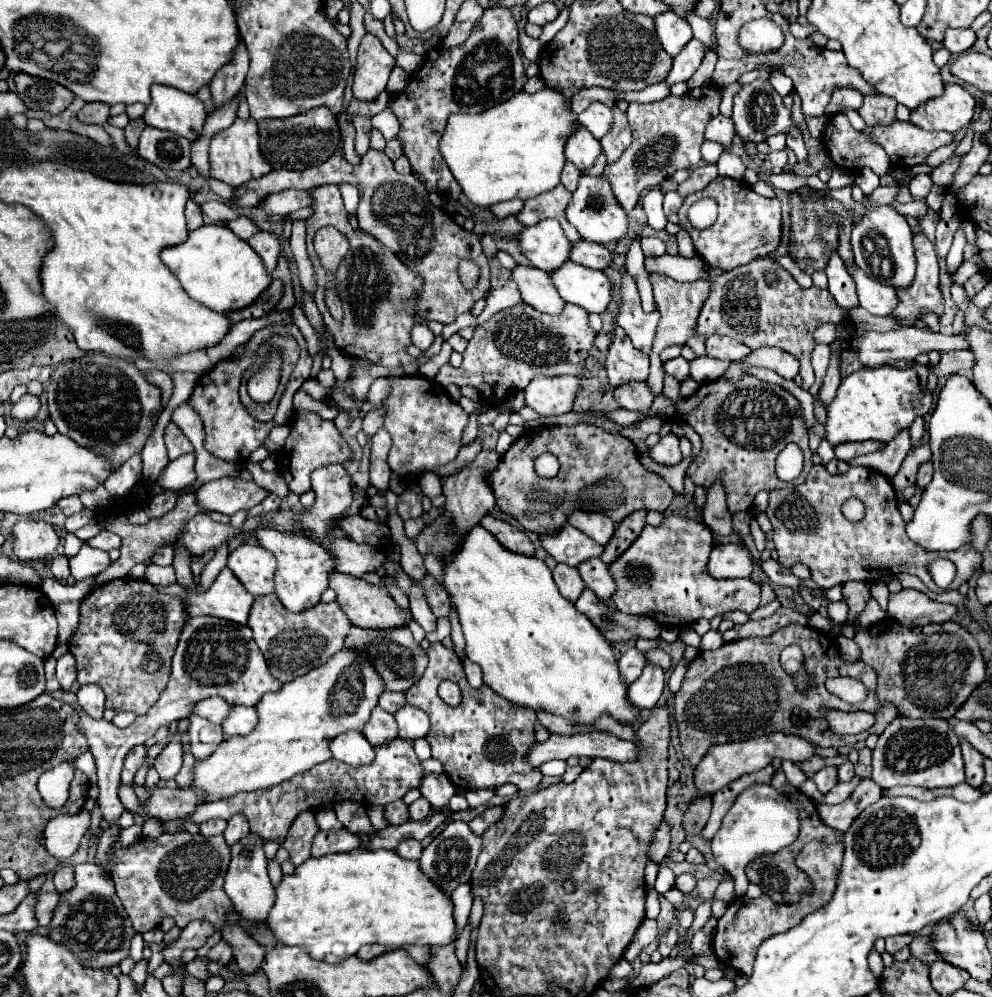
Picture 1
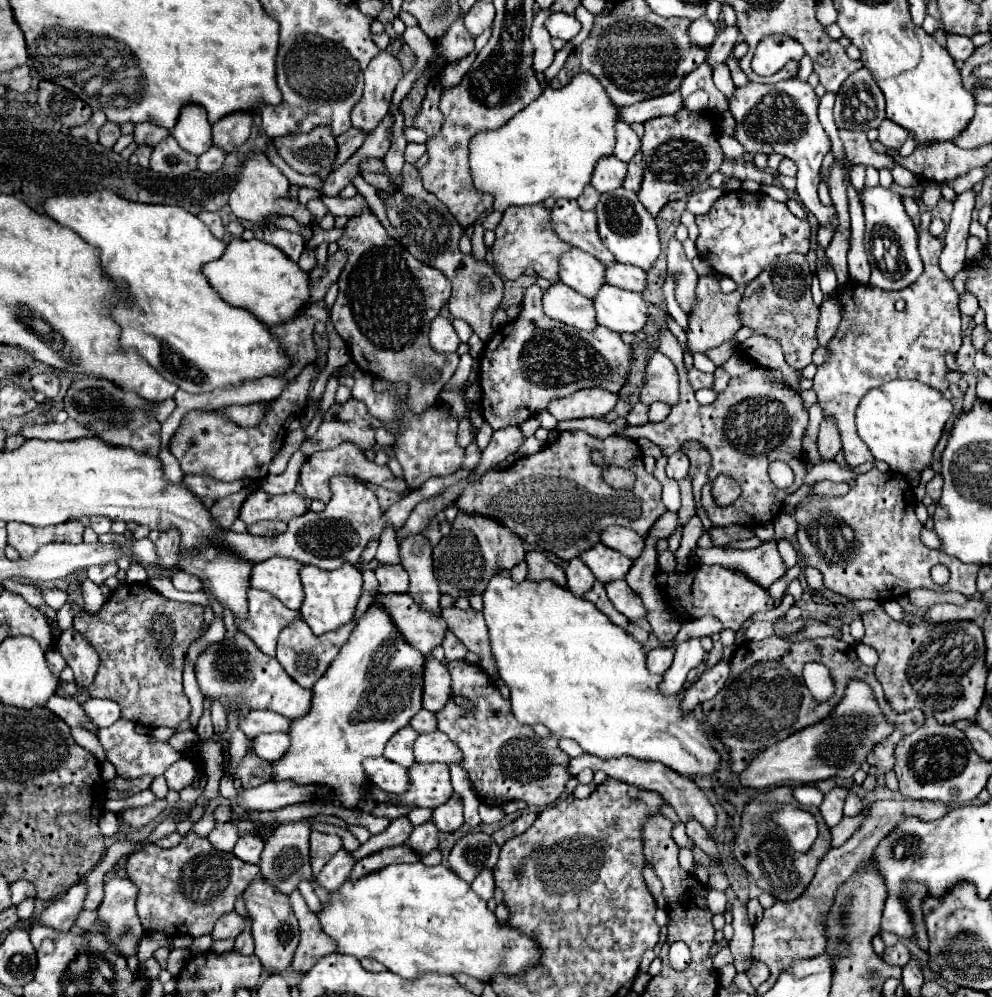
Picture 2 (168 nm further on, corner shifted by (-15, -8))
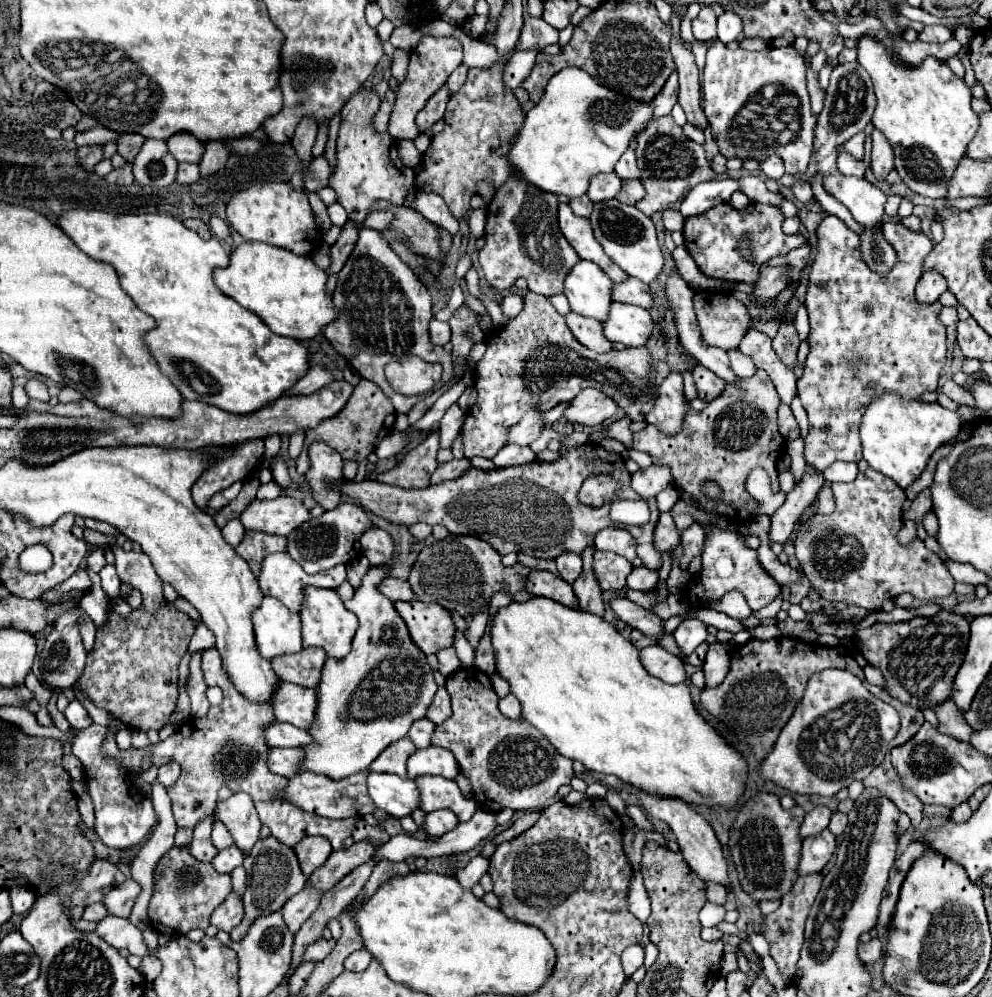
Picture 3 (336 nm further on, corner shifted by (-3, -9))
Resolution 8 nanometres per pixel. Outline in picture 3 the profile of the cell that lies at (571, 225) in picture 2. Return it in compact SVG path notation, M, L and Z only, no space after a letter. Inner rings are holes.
M558 203L558 223L566 241L572 245L572 249L578 253L580 259L588 259L596 263L614 283L624 281L626 273L602 251L600 243L592 235L592 227L588 219L574 215L568 203Z

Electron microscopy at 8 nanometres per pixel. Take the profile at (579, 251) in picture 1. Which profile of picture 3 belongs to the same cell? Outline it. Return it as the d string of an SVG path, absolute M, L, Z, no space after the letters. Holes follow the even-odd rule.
M626 277L626 281L614 283L612 299L620 301L620 303L640 305L644 309L648 309L652 305L650 287L646 283L642 283L642 281L636 281L636 277Z

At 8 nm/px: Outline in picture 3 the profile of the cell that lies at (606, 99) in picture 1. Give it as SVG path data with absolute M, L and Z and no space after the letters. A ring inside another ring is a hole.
M672 73L672 77L668 77L666 85L662 87L662 91L652 99L650 107L654 111L654 117L664 117L664 115L670 115L674 103L678 101L676 99L676 93L678 93L678 81L676 81L676 73Z

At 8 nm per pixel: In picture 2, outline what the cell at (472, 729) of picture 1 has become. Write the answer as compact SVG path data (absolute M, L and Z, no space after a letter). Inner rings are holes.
M464 660L450 662L448 672L452 676L452 690L454 696L462 696L470 700L472 708L460 708L452 700L446 704L442 712L438 712L438 730L446 732L448 738L464 752L462 768L468 772L468 778L478 792L478 798L488 806L502 806L510 800L524 800L528 806L550 806L554 804L566 788L566 782L572 778L568 772L568 754L558 748L558 740L540 738L534 730L526 724L520 724L510 710L510 700L502 698L496 684L488 678L488 674L474 664Z

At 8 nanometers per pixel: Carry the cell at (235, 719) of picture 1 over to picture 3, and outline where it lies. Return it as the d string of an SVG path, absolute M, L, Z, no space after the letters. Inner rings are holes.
M270 747L266 753L266 765L272 769L272 773L282 777L292 777L296 771L296 761L300 759L300 749L282 749L282 747Z

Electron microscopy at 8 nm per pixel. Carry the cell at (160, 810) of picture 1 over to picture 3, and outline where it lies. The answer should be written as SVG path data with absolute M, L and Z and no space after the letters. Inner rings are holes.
M298 773L288 779L288 785L280 791L280 797L288 803L298 805L300 809L308 813L316 813L328 819L346 819L346 817L362 817L366 813L374 811L374 803L368 797L368 787L364 781L364 773L356 773L352 777L346 777L344 781L332 781L328 777L316 775L316 773Z

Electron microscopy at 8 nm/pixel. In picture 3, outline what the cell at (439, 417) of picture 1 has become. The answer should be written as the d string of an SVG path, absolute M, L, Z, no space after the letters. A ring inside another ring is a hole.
M452 459L448 463L440 463L436 467L436 471L432 473L430 477L430 483L436 485L440 481L448 481L448 479L456 479L460 477L460 473L464 473L464 469L470 467L470 461L468 459Z

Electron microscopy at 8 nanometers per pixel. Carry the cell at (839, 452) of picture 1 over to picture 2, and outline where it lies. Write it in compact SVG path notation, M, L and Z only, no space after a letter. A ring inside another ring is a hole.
M922 218L918 228L918 252L924 264L924 272L908 288L888 292L870 284L848 280L840 290L836 290L834 300L842 308L842 320L834 338L826 346L828 360L818 366L812 390L818 396L818 404L824 410L824 416L836 420L842 452L850 466L860 466L874 460L874 456L868 452L868 446L860 440L856 426L848 424L848 418L854 416L860 400L868 390L896 378L920 380L938 392L948 388L946 374L950 368L946 366L944 356L948 352L956 354L962 344L960 310L958 294L938 266L942 242L930 234L928 226L930 218ZM898 298L906 302L902 312L894 308Z

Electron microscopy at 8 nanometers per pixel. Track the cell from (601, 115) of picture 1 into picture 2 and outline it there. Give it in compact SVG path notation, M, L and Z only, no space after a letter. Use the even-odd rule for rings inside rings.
M620 122L616 130L618 130L618 134L616 134L614 156L628 164L636 156L636 152L640 150L640 138L636 136L636 132L626 122Z

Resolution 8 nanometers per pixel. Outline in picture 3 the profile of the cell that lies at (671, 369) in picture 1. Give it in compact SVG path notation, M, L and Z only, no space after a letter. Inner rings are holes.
M696 365L692 369L692 377L698 389L698 397L704 401L712 401L724 389L724 379L716 377L716 373L712 373L710 369L704 369L702 365Z

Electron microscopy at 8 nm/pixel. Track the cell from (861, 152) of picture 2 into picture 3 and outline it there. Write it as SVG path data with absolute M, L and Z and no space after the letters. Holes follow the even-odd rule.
M856 133L856 137L850 137L844 145L838 147L838 153L846 151L846 153L854 155L856 159L862 159L864 157L864 139L866 139L864 133Z

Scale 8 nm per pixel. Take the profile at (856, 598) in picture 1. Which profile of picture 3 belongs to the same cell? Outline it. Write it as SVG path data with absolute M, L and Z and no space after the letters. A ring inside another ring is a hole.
M940 611L932 617L912 617L900 623L874 623L856 633L858 651L882 671L888 695L920 711L934 709L952 697L952 685L970 639L970 621L964 615Z

